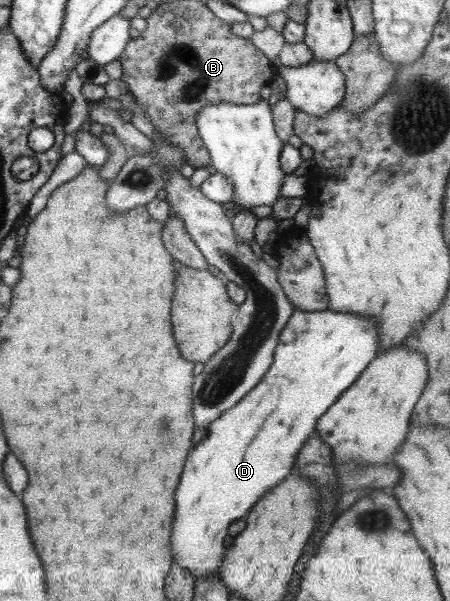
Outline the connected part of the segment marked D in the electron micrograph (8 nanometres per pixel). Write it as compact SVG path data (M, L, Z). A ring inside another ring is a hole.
M296 309L290 314L290 317L278 334L277 344L273 351L273 360L267 367L268 369L264 376L240 401L236 402L234 407L223 411L214 421L207 425L205 437L200 440L200 443L194 447L194 451L190 453L192 457L190 455L186 457L186 463L184 463L184 469L182 469L182 475L180 475L176 493L174 493L174 507L176 507L174 513L176 513L176 517L172 519L172 533L170 533L170 553L172 553L173 563L179 565L182 569L187 569L195 581L206 580L206 578L212 578L212 576L218 577L219 567L223 564L223 557L226 552L226 549L222 547L222 540L226 537L227 527L237 519L244 519L252 504L265 491L268 491L268 488L271 488L274 483L278 483L280 479L284 479L284 475L288 475L288 471L290 471L290 467L292 467L292 463L296 459L298 449L308 439L308 435L314 431L316 419L336 401L340 391L346 391L356 381L356 378L364 371L368 363L377 356L378 350L379 331L377 330L376 322L370 318L365 318L354 312L337 312L328 309L322 311L300 311Z

